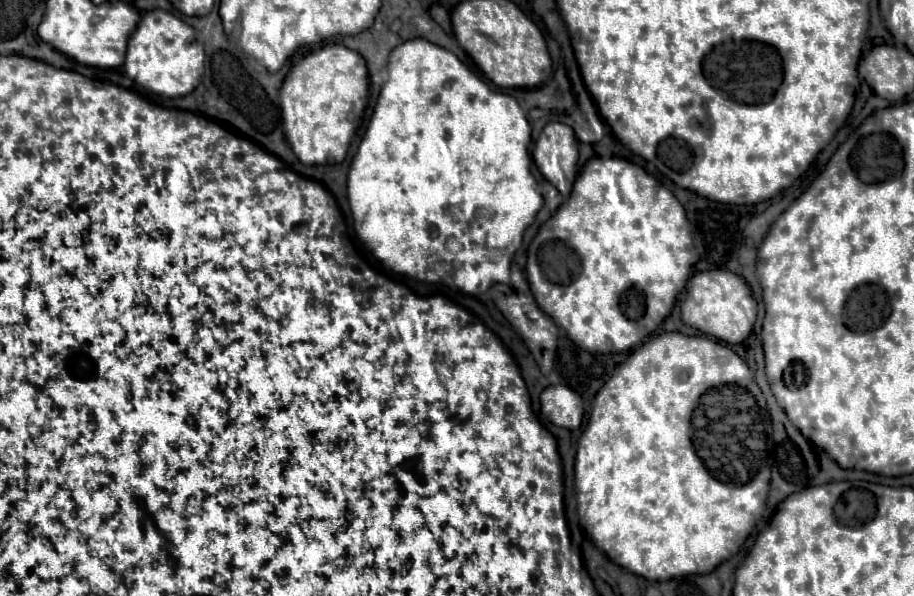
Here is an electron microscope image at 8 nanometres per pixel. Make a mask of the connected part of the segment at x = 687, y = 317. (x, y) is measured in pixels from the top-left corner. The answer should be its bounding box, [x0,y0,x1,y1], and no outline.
[681,269,757,345]

